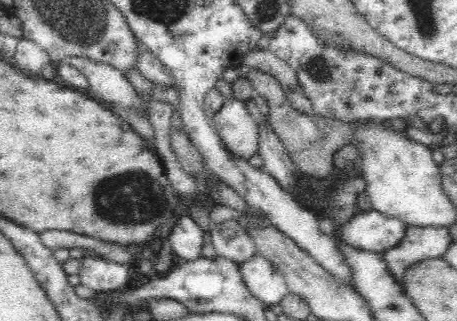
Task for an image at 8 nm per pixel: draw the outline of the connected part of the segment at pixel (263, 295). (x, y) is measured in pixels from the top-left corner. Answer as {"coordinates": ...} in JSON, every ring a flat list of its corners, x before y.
{"coordinates":[[261,254,240,264,240,272,253,297,265,305,278,304,290,292,283,274]]}

